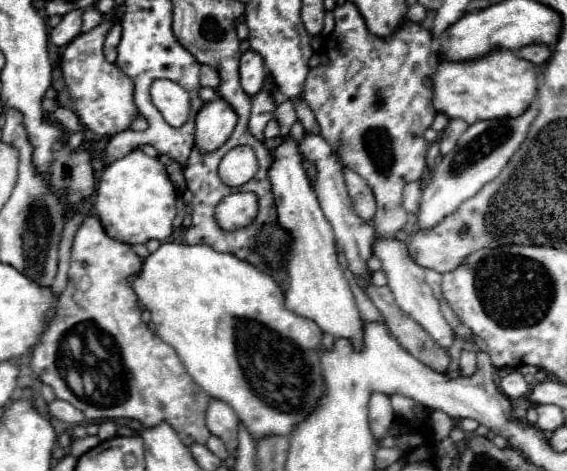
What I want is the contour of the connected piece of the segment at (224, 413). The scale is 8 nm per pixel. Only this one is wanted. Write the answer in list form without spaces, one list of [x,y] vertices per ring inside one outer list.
[[[212,400],[212,402],[210,402],[210,408],[208,408],[208,412],[206,412],[208,430],[210,430],[214,436],[218,436],[218,438],[224,440],[224,444],[226,444],[226,448],[228,448],[230,454],[236,452],[238,422],[240,422],[240,420],[238,420],[236,412],[234,412],[228,404],[224,404],[224,402],[220,402],[220,400]]]

